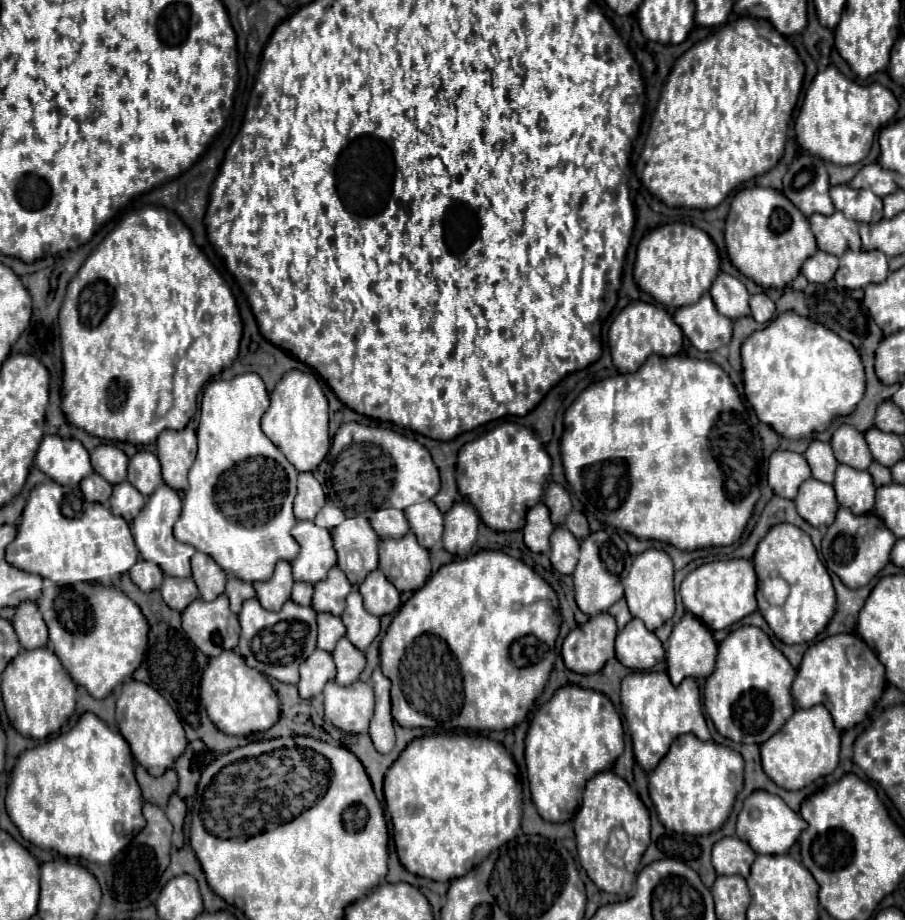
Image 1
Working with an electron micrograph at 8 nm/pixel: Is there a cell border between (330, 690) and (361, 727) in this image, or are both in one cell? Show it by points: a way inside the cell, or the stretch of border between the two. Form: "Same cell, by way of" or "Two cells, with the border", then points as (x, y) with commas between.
Same cell, by way of (345, 708), (360, 724)

